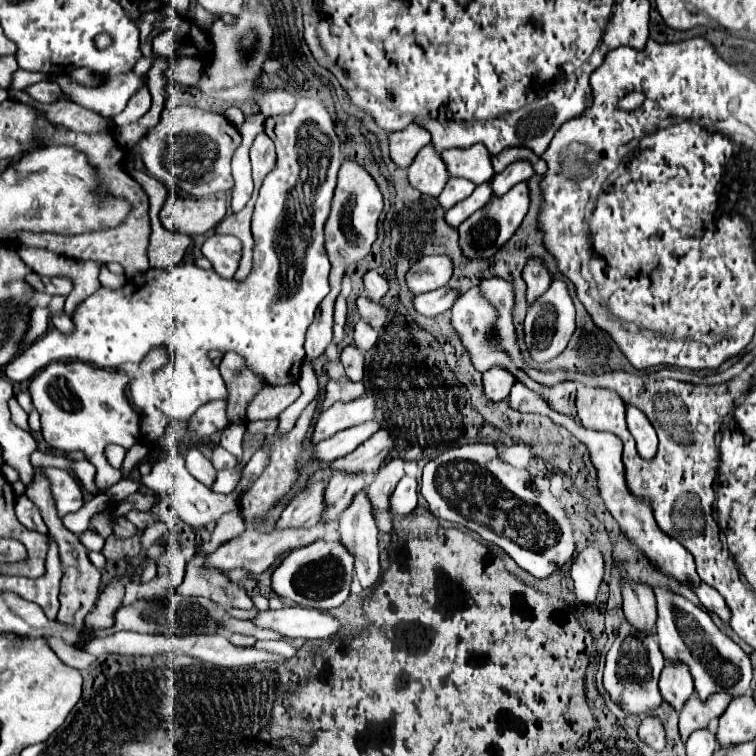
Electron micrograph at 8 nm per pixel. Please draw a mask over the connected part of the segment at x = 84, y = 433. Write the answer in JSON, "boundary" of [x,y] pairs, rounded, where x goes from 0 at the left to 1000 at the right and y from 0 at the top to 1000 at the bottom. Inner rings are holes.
{"boundary":[[[69,479],[40,508],[42,534],[53,548],[58,582],[79,601],[111,598],[127,616],[131,653],[161,632],[161,624],[140,611],[138,593],[143,587],[175,593],[185,582],[185,550],[167,524],[175,503],[169,492],[138,489],[114,479]]]}

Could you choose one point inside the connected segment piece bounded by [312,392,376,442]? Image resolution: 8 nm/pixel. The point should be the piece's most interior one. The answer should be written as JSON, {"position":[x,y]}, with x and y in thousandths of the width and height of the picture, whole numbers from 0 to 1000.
{"position":[452,549]}

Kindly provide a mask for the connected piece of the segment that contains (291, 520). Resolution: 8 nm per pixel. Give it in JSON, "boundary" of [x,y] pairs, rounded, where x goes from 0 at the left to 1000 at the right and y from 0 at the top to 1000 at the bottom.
{"boundary":[[[418,635],[407,646],[402,646],[394,656],[384,661],[381,672],[373,677],[370,688],[365,690],[365,698],[378,698],[378,696],[410,698],[418,690],[423,690],[429,675],[429,648],[431,648],[431,638],[426,635]]]}

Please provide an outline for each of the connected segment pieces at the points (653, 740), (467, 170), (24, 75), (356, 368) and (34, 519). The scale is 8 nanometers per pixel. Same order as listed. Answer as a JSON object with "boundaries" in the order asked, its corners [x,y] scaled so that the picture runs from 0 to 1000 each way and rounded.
{"boundaries":[[[[854,947],[847,958],[844,974],[849,981],[860,984],[865,992],[876,992],[881,987],[881,968],[878,968],[878,958],[870,947]]],[[[630,190],[614,198],[608,196],[587,198],[585,212],[590,214],[595,233],[608,233],[627,243],[646,241],[653,233],[648,204],[640,190]]],[[[24,93],[19,98],[19,106],[16,106],[16,116],[21,119],[34,119],[37,114],[53,108],[53,106],[61,106],[63,101],[61,98],[48,98],[48,95],[34,95],[34,93]]],[[[458,458],[450,471],[458,497],[463,503],[479,503],[481,497],[481,468],[471,458]]],[[[26,659],[26,661],[21,664],[21,683],[24,683],[24,688],[26,688],[34,698],[48,701],[48,704],[53,704],[53,706],[61,706],[61,704],[63,704],[61,693],[56,690],[53,675],[48,675],[48,669],[45,669],[37,659]]]]}

